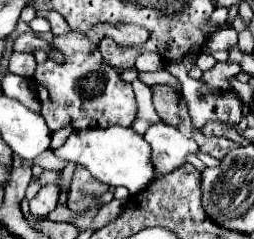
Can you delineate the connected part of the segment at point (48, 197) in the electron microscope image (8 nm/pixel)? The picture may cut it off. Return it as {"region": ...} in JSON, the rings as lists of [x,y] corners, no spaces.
{"region":[[[55,183],[39,189],[39,193],[29,201],[29,213],[33,217],[47,217],[59,201],[59,189]]]}

